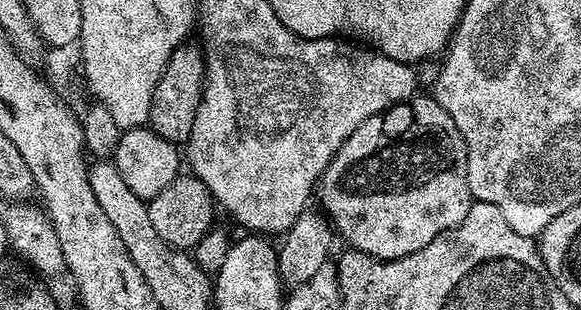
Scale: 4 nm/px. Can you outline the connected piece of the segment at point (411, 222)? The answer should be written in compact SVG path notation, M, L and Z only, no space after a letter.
M411 96L386 113L364 120L364 124L344 140L340 152L332 156L320 179L321 209L337 237L353 249L383 262L417 252L424 244L432 244L436 236L459 226L464 216L468 216L472 201L468 188L468 156L460 128L452 124L452 116L440 108L433 96L418 97Z

